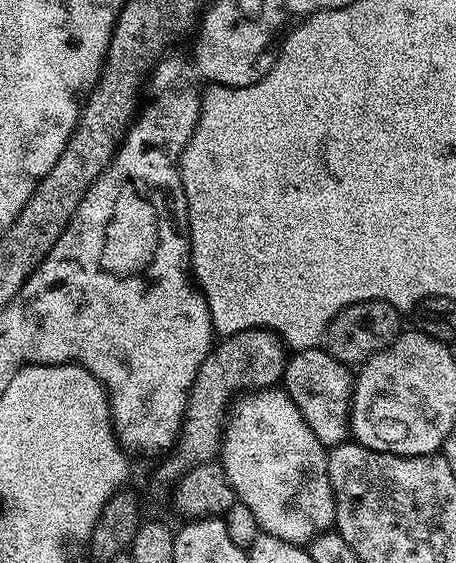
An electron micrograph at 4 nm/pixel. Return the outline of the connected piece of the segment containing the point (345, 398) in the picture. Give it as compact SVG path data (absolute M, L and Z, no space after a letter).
M326 348L296 350L287 359L281 379L282 389L286 390L307 417L321 444L328 448L340 446L348 441L351 432L351 394L355 390L353 374L348 363L338 362Z

